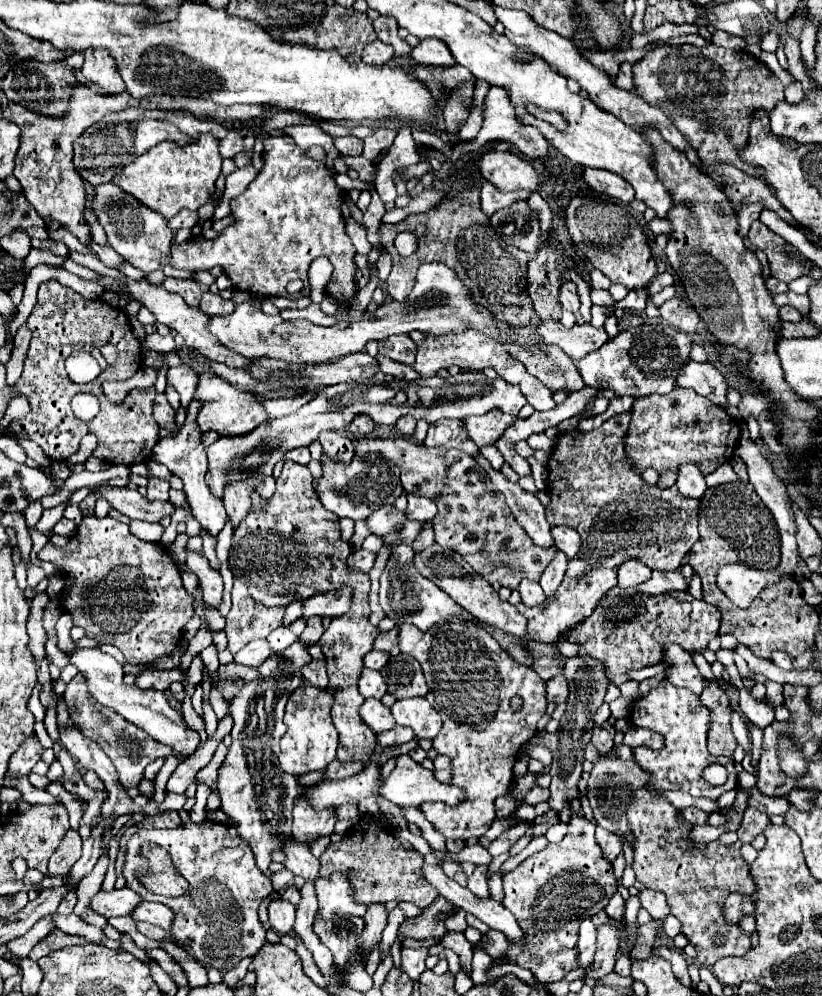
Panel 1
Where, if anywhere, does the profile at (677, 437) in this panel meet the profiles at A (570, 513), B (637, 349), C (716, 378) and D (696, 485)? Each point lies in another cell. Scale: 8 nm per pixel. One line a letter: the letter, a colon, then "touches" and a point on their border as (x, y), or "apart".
A: touches (624, 446)
B: touches (657, 394)
C: touches (702, 395)
D: touches (695, 464)

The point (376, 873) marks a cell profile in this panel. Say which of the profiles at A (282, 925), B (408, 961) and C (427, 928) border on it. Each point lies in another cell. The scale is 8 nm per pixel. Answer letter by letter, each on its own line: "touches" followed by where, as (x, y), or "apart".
A: apart
B: apart
C: touches (432, 902)

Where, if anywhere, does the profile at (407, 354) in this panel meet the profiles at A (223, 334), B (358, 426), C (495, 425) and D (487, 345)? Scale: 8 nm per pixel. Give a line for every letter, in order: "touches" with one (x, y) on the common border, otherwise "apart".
A: touches (393, 335)
B: apart
C: apart
D: touches (415, 355)

